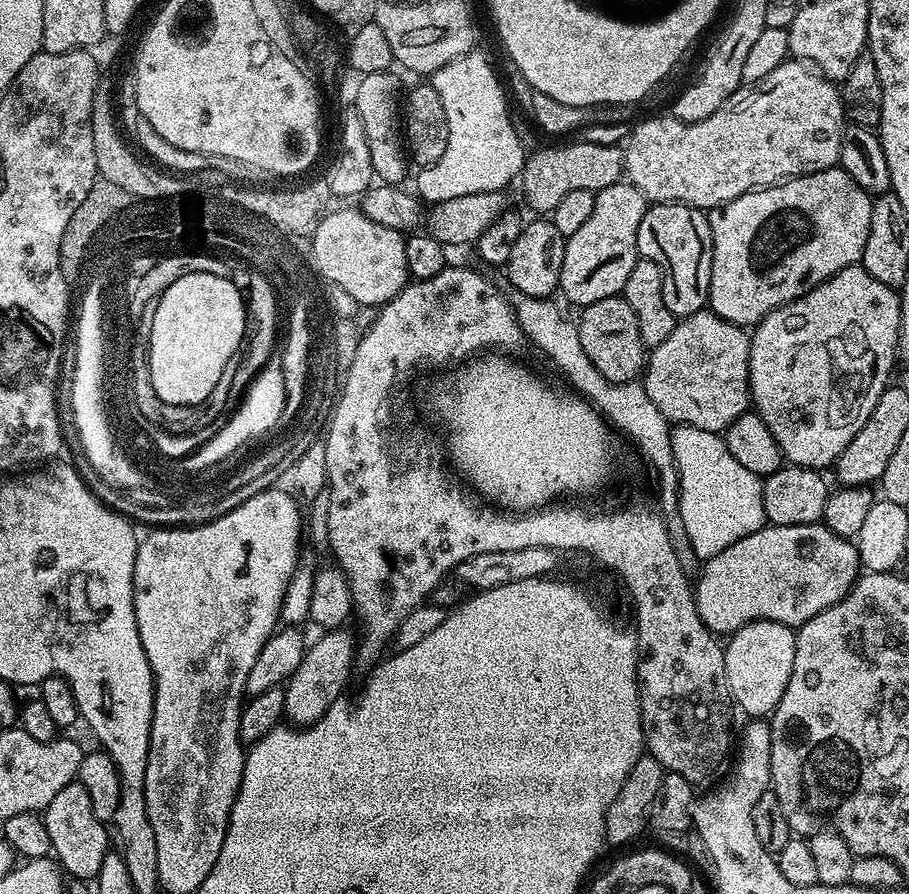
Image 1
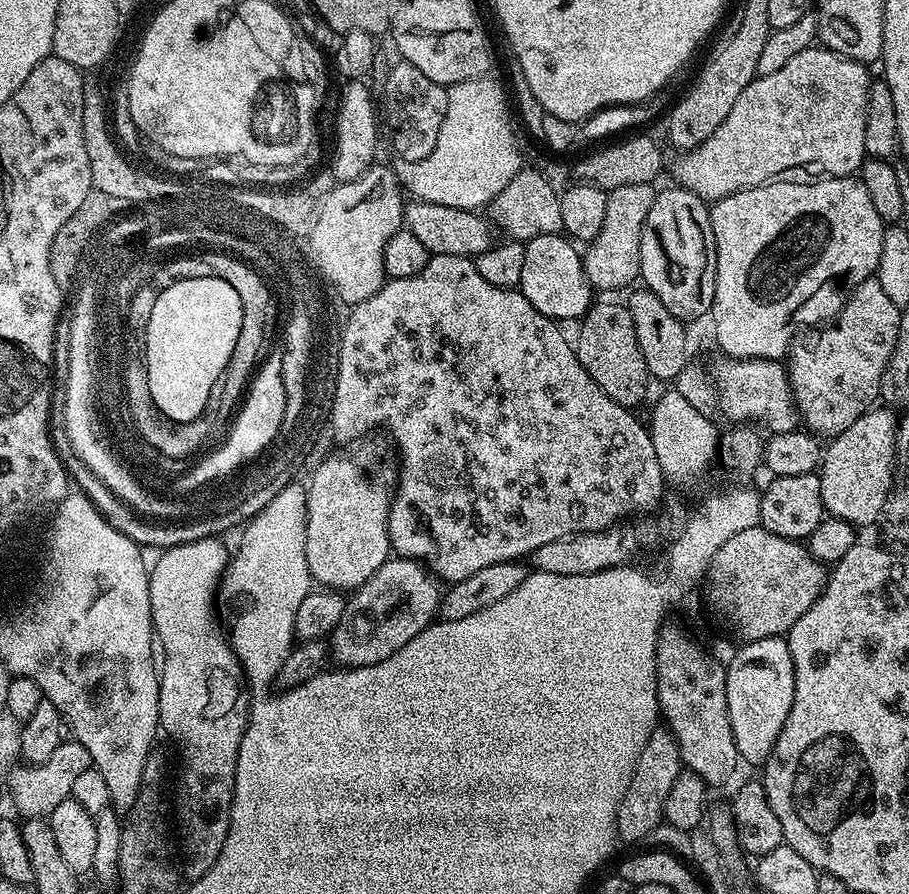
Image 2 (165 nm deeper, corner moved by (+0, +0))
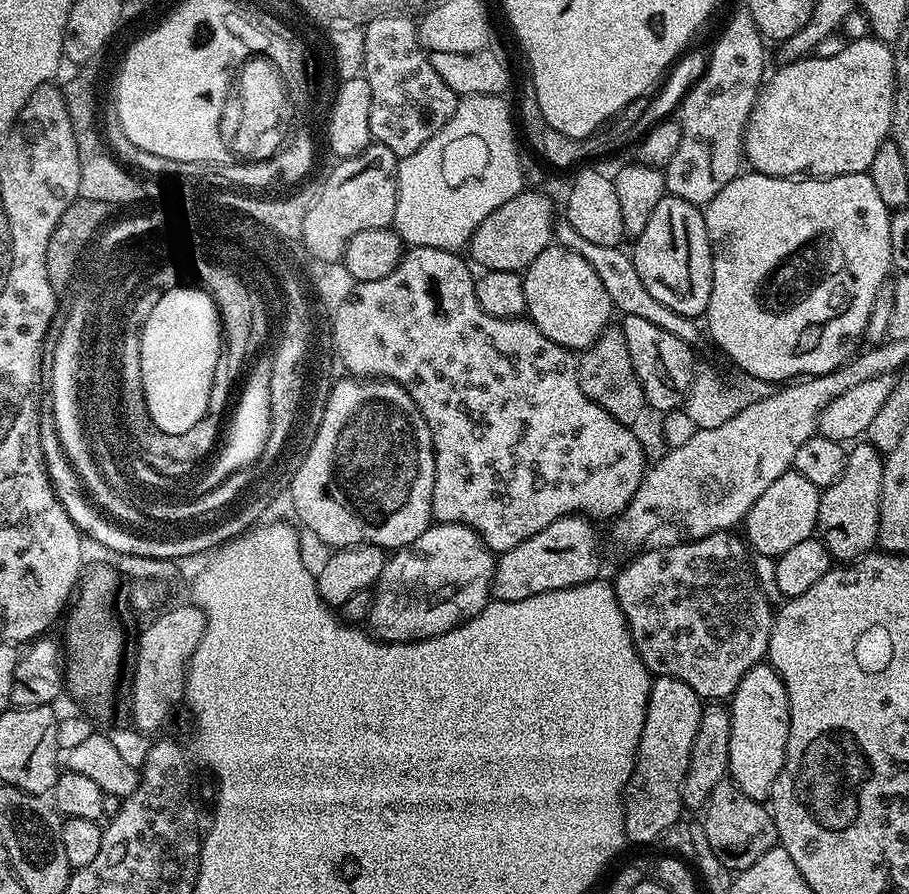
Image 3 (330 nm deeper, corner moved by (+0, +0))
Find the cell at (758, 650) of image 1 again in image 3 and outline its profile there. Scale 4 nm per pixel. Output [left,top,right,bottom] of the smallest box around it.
[728,662,790,801]

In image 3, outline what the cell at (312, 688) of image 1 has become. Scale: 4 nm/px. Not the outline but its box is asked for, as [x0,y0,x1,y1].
[367,523,497,644]

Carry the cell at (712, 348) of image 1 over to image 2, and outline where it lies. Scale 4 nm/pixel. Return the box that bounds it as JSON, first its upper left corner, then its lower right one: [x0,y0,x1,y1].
[710,358,801,433]

